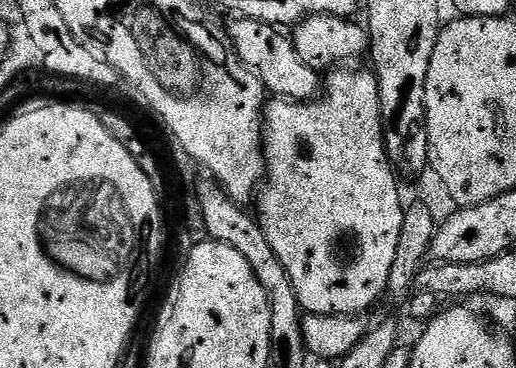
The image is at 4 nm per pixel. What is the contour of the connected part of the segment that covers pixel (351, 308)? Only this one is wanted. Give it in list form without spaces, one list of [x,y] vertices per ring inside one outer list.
[[[338,67],[327,72],[324,77],[324,92],[309,103],[274,99],[264,109],[262,144],[266,155],[268,180],[256,197],[259,213],[257,213],[256,220],[262,226],[264,239],[268,239],[272,251],[276,251],[276,259],[284,263],[284,271],[288,271],[288,279],[292,279],[292,287],[296,291],[298,302],[302,304],[307,314],[342,317],[362,315],[366,313],[365,309],[372,308],[381,297],[384,297],[388,271],[392,271],[392,259],[396,259],[396,243],[400,240],[400,223],[404,223],[404,200],[402,201],[402,193],[398,190],[398,181],[394,178],[395,166],[391,162],[390,154],[386,151],[378,79],[373,72],[366,70],[365,73],[362,69],[354,68],[358,67]]]

